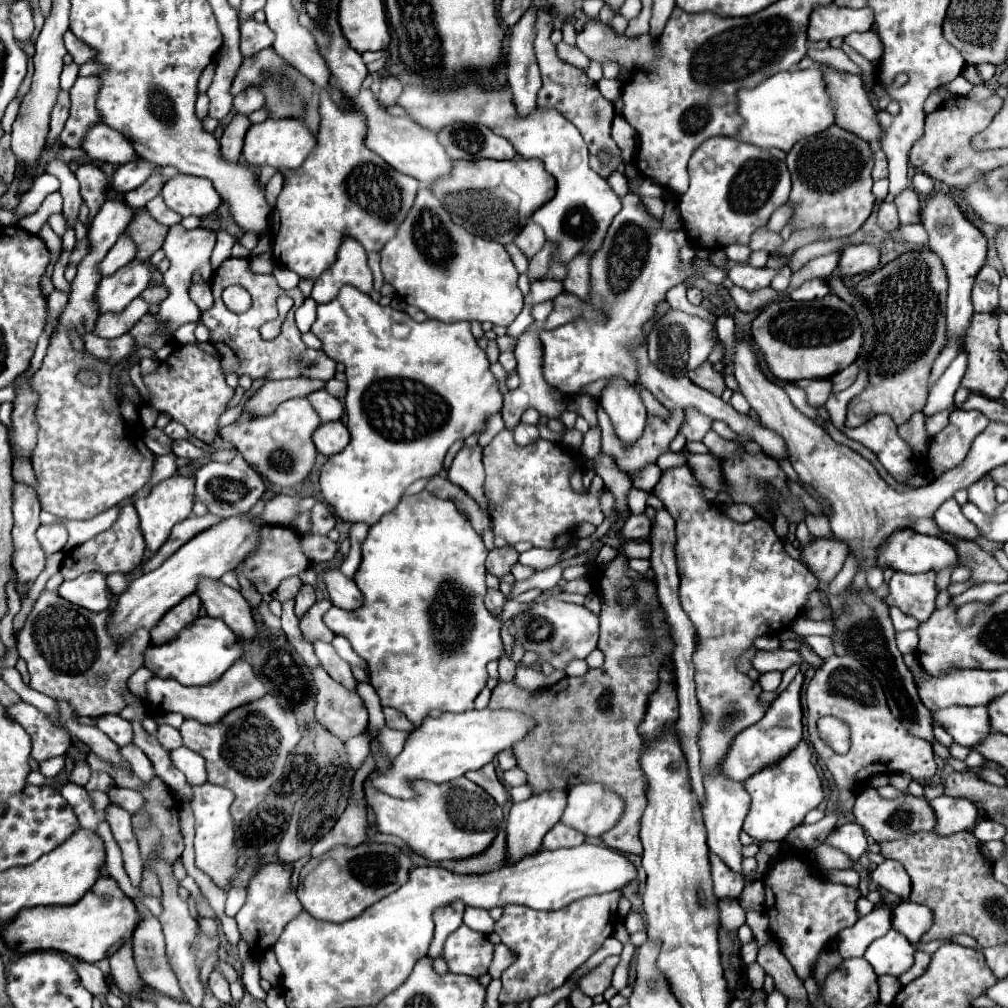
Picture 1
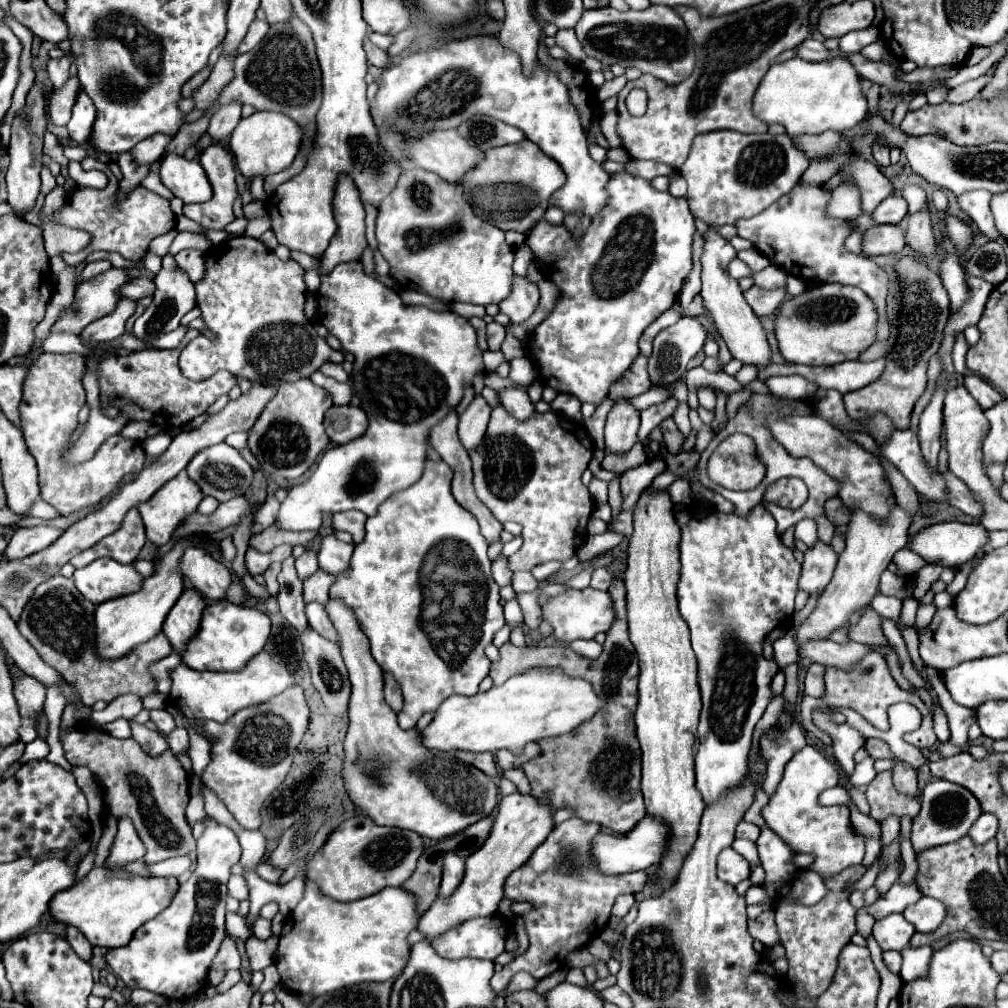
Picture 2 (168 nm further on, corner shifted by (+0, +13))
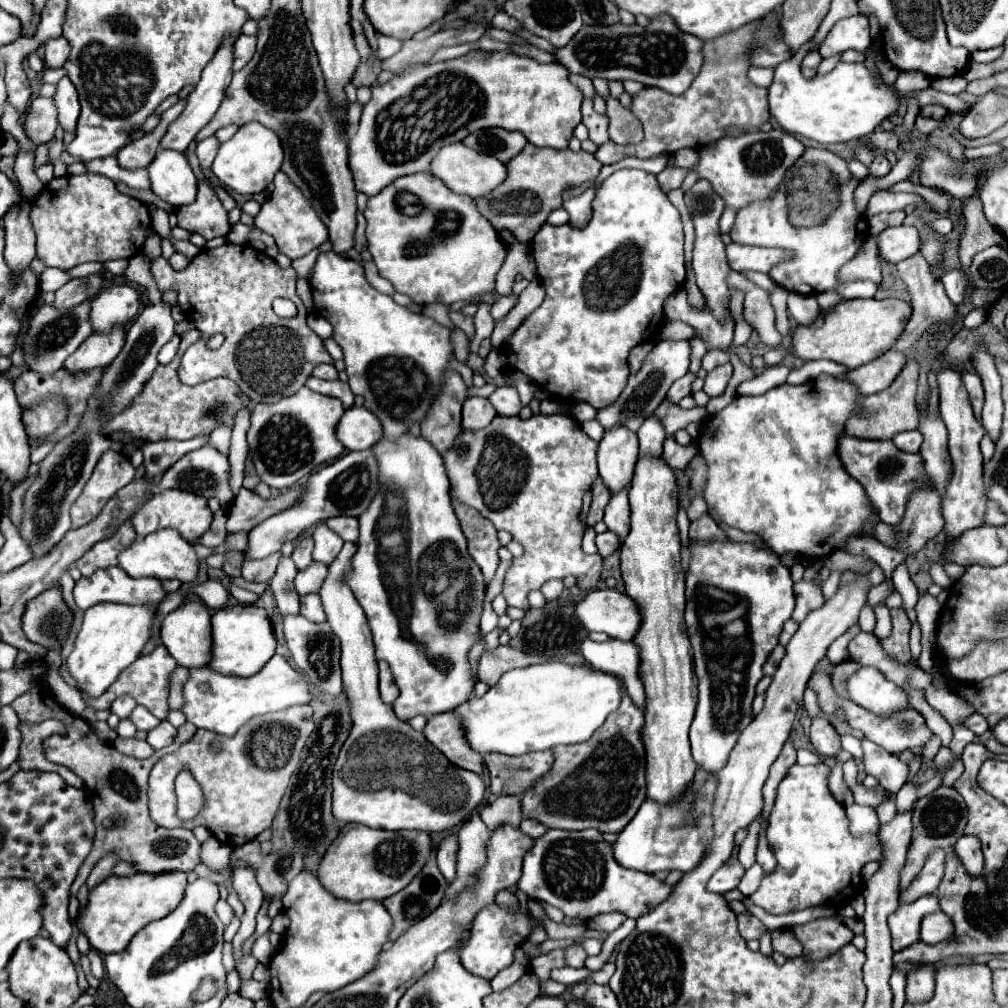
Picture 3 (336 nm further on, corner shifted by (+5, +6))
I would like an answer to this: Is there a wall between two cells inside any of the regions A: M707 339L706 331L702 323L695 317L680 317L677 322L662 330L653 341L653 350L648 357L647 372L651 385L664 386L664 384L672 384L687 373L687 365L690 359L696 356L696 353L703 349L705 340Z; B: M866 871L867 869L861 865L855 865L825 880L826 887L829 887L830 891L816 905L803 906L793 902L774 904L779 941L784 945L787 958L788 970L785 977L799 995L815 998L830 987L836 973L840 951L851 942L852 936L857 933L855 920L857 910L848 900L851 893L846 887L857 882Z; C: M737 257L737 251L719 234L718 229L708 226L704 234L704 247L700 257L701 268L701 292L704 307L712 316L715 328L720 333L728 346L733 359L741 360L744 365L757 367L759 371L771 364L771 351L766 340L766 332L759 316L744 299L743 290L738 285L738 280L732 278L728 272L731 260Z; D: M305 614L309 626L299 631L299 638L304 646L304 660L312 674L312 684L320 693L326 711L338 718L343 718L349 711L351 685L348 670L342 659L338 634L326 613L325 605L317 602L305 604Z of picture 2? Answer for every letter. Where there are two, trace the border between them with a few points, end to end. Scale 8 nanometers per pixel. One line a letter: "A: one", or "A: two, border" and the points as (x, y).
A: one
B: one
C: one
D: two, border (309, 624), (325, 637), (338, 643)

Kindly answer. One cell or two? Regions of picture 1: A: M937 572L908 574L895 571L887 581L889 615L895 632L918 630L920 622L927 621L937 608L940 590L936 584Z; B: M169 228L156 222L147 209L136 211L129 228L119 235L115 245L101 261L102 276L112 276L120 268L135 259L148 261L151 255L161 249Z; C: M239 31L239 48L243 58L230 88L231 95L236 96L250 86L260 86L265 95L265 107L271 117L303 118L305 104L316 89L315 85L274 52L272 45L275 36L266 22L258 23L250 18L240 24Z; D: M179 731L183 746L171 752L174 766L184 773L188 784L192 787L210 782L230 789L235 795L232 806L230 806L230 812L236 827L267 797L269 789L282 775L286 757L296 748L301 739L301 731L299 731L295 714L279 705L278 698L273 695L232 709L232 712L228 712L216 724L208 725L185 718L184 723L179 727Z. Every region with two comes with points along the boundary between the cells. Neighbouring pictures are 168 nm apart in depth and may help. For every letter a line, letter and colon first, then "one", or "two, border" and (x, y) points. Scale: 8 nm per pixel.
A: two, border (889, 607), (895, 606), (921, 621)
B: two, border (127, 230), (136, 245), (136, 258)
C: two, border (271, 48), (266, 47), (254, 54), (243, 57)
D: two, border (182, 746), (187, 746), (203, 758), (207, 781)

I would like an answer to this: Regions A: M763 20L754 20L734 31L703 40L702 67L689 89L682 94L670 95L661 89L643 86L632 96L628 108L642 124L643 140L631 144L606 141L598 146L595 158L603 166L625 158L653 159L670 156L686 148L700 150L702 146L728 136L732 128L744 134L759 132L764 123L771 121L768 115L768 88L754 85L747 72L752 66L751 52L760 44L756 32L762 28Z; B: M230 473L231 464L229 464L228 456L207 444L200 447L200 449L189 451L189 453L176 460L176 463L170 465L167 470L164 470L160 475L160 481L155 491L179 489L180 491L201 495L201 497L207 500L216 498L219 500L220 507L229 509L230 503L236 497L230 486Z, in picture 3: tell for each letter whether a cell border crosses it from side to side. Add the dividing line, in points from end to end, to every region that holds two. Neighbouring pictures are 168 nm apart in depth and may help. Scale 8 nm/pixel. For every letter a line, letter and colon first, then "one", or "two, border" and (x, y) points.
A: one
B: one

